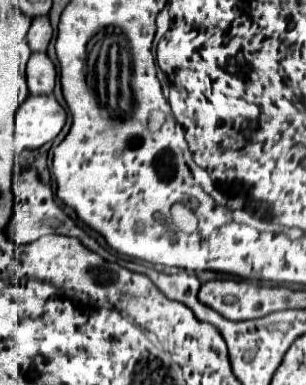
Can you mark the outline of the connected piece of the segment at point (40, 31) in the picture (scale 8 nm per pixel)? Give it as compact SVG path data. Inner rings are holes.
M39 16L33 20L33 24L29 28L27 44L33 52L45 52L51 36L53 36L53 28L49 22L49 16Z

